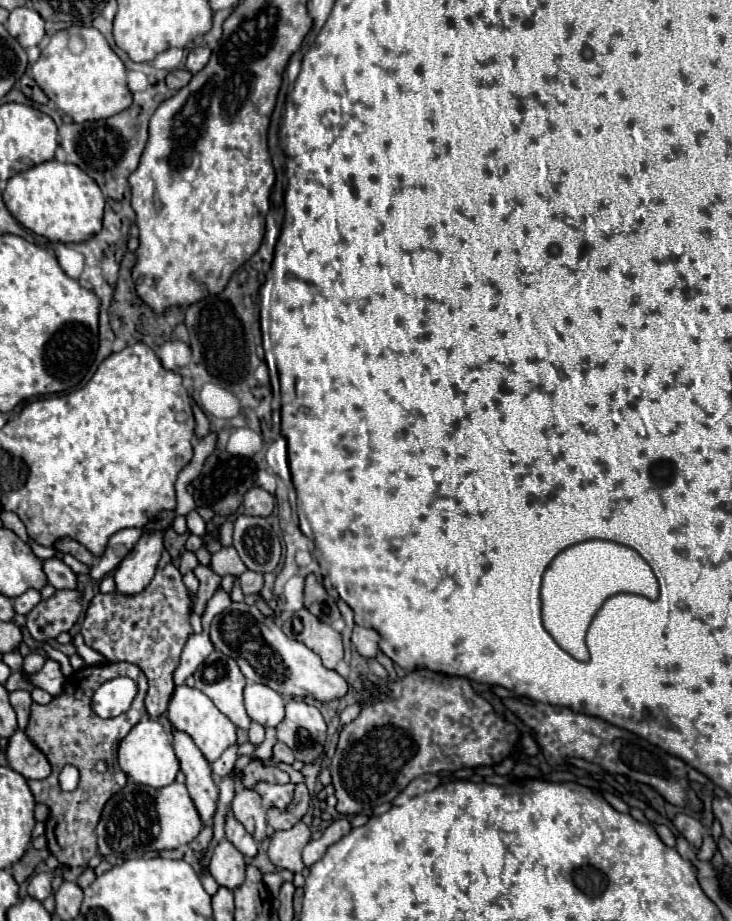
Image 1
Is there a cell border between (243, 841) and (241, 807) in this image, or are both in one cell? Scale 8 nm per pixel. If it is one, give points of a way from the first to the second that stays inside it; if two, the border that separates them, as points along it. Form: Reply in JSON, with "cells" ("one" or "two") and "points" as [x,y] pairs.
{"cells":"two","points":[[230,812],[244,825],[246,831],[259,844]]}

